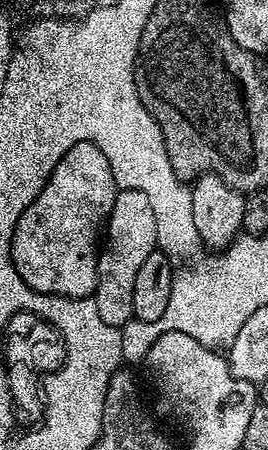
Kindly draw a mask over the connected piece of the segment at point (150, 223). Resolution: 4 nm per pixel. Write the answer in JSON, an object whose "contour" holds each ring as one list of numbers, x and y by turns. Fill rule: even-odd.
{"contour":[[119,191,104,231,108,238,105,240,106,247,104,243,98,253,98,280,92,298,96,309,100,309,102,320,121,329,134,318,132,289,136,289,136,273,140,273,140,265,148,261,148,257,158,246,156,217,152,213,148,197,144,197,144,193,139,191]]}

